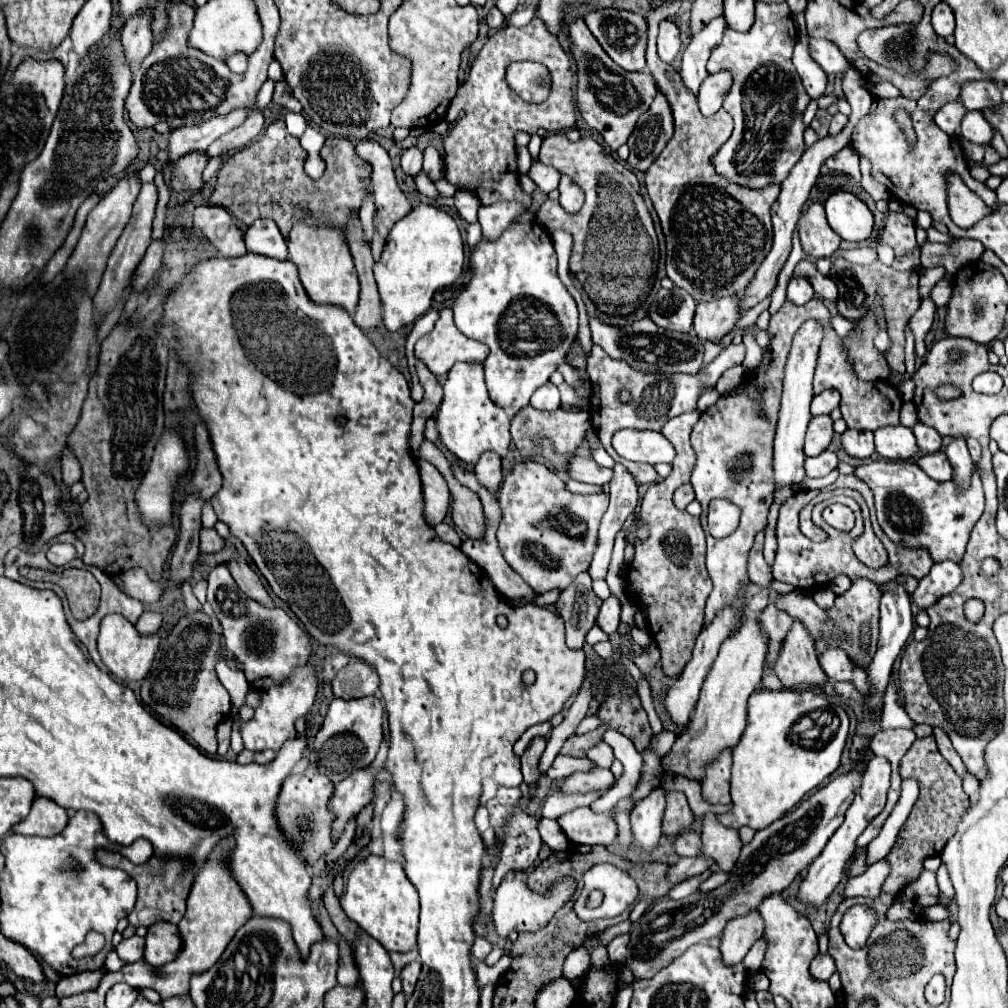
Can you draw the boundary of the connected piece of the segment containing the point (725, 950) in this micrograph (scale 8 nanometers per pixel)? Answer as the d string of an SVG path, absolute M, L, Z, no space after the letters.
M750 911L744 917L730 919L724 935L722 935L722 959L726 965L740 963L744 955L750 951L754 941L758 941L764 933L764 921L758 911Z

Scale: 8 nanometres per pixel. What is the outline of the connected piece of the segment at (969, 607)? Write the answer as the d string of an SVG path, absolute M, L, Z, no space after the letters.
M970 599L968 603L966 603L966 615L968 615L968 619L972 619L974 623L976 623L976 619L980 619L980 615L984 615L984 605L980 603L980 601L974 601L974 599Z

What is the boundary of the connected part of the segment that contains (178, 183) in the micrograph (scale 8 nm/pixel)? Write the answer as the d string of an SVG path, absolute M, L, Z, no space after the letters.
M192 153L186 155L184 159L178 159L174 167L174 177L172 177L172 189L174 191L190 191L190 195L202 195L204 191L204 181L202 181L202 171L208 163L206 153Z

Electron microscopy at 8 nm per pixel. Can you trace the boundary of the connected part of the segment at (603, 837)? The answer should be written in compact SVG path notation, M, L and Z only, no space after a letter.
M580 807L556 819L568 841L580 845L608 845L616 837L616 823L610 813L592 813L588 807Z

